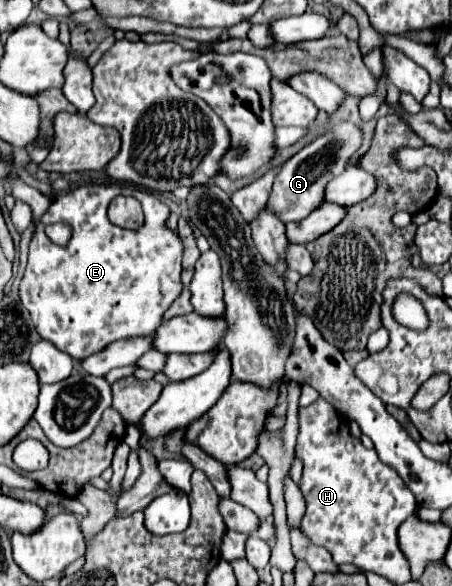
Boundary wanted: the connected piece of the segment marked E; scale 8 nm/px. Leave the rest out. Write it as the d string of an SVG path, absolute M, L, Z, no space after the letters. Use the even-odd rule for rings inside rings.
M86 184L78 186L72 192L58 194L48 212L42 216L28 252L28 266L20 280L20 300L24 308L30 312L32 322L40 338L52 342L58 350L64 350L76 360L82 360L94 352L100 352L114 340L150 336L152 330L162 322L162 314L170 308L170 304L182 294L182 252L184 244L176 230L168 228L170 208L154 194L146 190L138 190L134 186L122 184ZM126 194L134 196L144 210L144 224L138 230L126 230L110 224L106 216L106 208L112 198ZM64 222L72 226L72 238L66 246L54 244L46 234L46 224Z

